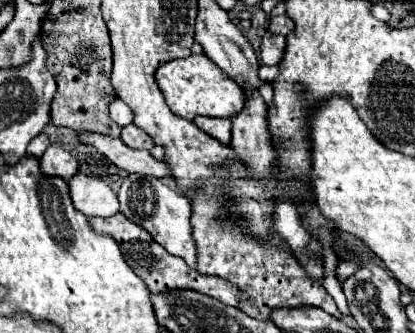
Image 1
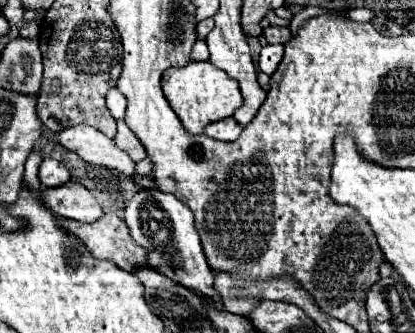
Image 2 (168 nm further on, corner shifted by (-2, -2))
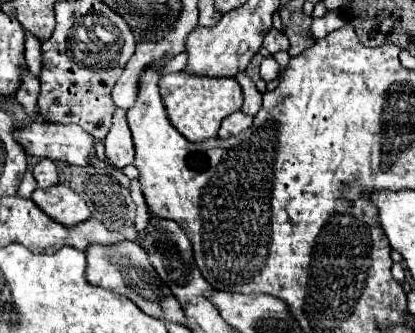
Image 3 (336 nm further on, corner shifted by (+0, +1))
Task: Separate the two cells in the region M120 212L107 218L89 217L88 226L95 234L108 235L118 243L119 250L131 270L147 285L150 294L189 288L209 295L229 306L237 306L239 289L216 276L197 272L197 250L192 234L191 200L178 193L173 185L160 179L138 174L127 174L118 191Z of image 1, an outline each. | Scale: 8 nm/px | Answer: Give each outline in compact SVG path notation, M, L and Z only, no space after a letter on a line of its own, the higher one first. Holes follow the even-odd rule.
M127 174L118 191L118 200L120 213L147 231L170 255L184 259L190 269L196 270L197 250L190 220L192 206L185 194L178 193L173 185L161 182L156 177Z
M117 212L107 218L89 217L87 222L95 234L108 235L118 243L125 262L131 267L135 275L147 285L150 294L171 291L174 288L189 288L192 291L198 291L218 299L219 302L229 306L238 305L240 296L242 296L239 289L220 277L200 275L197 270L190 269L184 259L170 255L165 248L148 235L147 231L129 221L123 213Z

